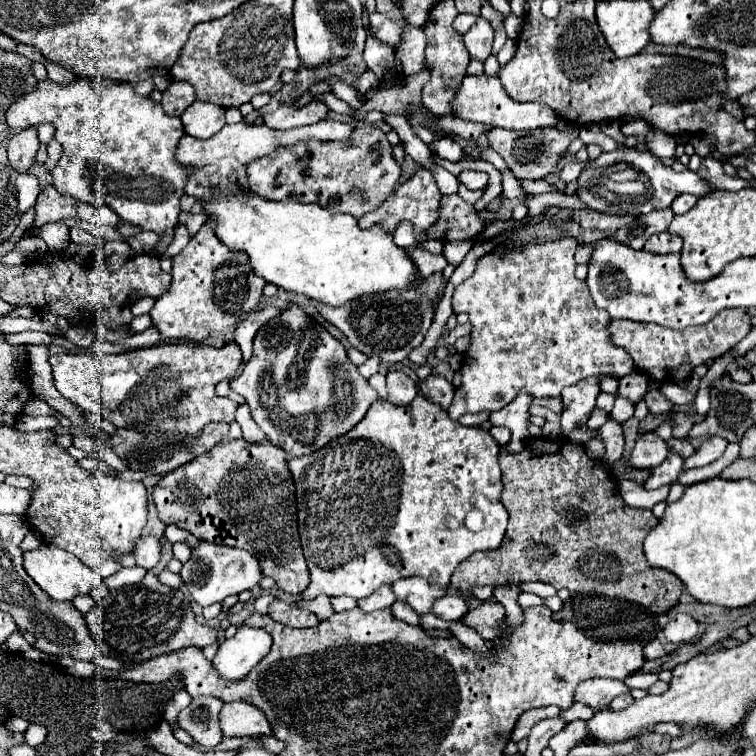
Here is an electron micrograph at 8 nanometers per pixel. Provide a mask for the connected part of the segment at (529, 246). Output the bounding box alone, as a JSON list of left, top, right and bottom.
[447,237,633,419]

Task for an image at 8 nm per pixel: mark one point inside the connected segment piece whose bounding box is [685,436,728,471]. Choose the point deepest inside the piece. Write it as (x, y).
(712, 447)

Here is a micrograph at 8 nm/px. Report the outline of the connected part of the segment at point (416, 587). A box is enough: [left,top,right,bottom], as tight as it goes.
[393,577,447,613]

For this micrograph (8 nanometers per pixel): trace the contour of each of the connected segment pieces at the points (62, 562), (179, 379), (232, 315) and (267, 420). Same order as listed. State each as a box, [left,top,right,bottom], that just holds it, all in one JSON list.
[[23,545,101,601],[49,341,241,435],[149,219,265,343],[231,305,377,457]]

